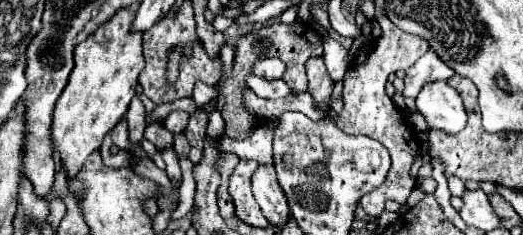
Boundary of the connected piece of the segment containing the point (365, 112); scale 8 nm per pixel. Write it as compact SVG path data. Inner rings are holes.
M378 16L376 20L382 26L382 38L372 42L372 50L370 50L366 64L348 68L348 72L344 75L344 92L342 92L344 112L334 118L334 122L338 124L338 128L342 132L346 132L350 136L370 136L390 150L392 166L390 166L390 172L388 172L384 184L378 186L374 192L368 192L360 200L360 206L374 218L380 216L386 200L396 200L400 204L406 204L412 188L416 186L416 180L410 176L408 170L410 170L410 166L412 166L412 162L420 150L418 134L412 128L408 128L402 114L398 110L394 110L394 104L392 104L390 96L386 94L384 84L392 72L408 70L422 54L428 52L426 40L412 36L408 32L402 32L386 16Z

